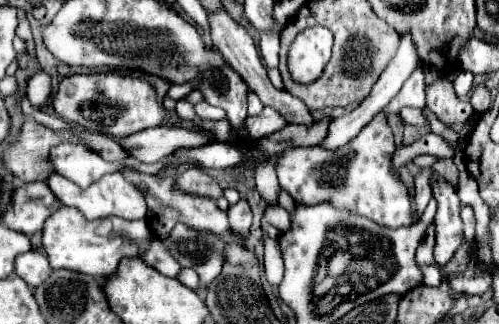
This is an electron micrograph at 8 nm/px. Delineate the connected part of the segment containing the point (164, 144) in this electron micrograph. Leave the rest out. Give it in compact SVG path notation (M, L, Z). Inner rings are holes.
M154 127L124 137L120 145L130 157L144 163L156 163L178 147L198 147L210 143L210 139L212 137L208 137L208 133L200 129L196 131L182 127Z

